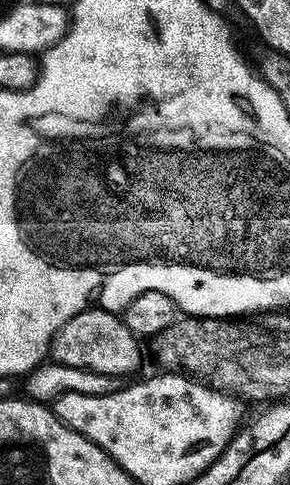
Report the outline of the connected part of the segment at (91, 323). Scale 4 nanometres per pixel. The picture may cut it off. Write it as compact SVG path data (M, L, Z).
M93 308L78 312L52 337L51 361L61 362L70 368L86 368L90 372L129 376L140 366L141 339L126 328L123 317L113 311Z

